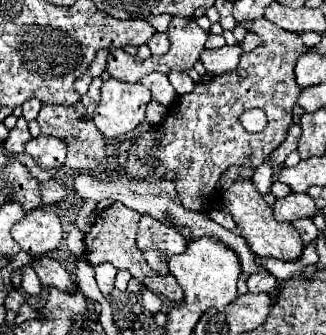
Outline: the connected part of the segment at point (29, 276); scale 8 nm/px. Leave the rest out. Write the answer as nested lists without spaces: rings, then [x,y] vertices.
[[[23,266],[23,268],[21,268],[21,274],[23,274],[25,294],[29,294],[29,296],[39,296],[39,294],[43,292],[43,286],[41,286],[37,274],[31,270],[31,266]]]

